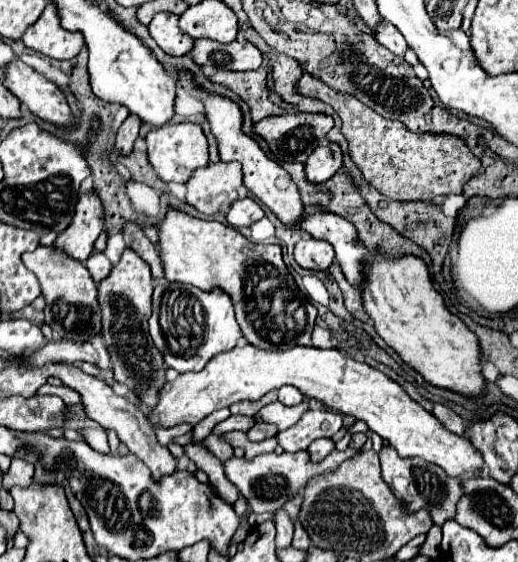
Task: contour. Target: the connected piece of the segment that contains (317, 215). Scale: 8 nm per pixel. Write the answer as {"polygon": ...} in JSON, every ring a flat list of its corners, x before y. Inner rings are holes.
{"polygon":[[311,205,311,211,303,215,299,225,311,237,329,241,333,245,335,261,341,265,349,283,363,283,361,263,363,259,367,259,367,247,363,247,363,241,359,239,353,223,349,223,341,215,323,211,323,207,319,205]]}

